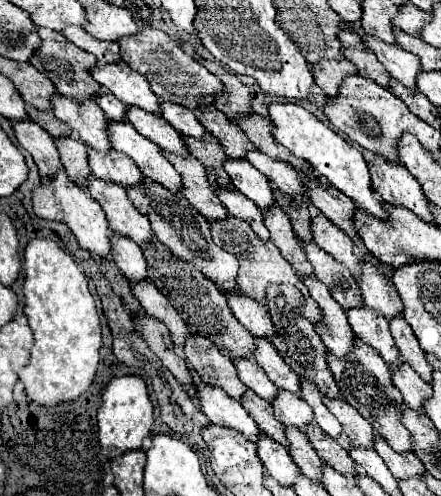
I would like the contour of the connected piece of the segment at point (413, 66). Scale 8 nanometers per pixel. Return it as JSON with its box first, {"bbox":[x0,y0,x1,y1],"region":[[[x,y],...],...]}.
{"bbox":[340,21,422,89],"region":[[[342,21],[340,27],[342,27],[342,29],[348,29],[348,31],[354,31],[354,33],[362,39],[362,43],[364,43],[368,49],[374,51],[374,55],[378,57],[378,61],[386,67],[386,71],[388,71],[394,79],[398,79],[398,81],[400,81],[404,87],[408,87],[408,89],[416,89],[416,75],[418,75],[420,69],[422,69],[416,55],[404,51],[404,49],[398,47],[398,45],[388,45],[388,43],[380,41],[378,37],[374,37],[374,35],[366,33],[364,29],[360,29],[356,23],[346,23],[346,21]]]}

